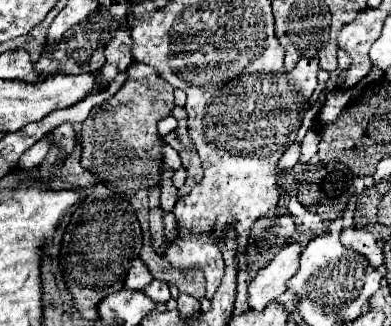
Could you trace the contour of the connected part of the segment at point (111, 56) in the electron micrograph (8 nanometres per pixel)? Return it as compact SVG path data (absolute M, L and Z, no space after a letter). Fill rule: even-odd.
M118 29L110 45L106 47L106 65L98 71L98 79L104 79L106 83L110 83L118 73L126 71L132 63L130 47L132 47L130 31Z

